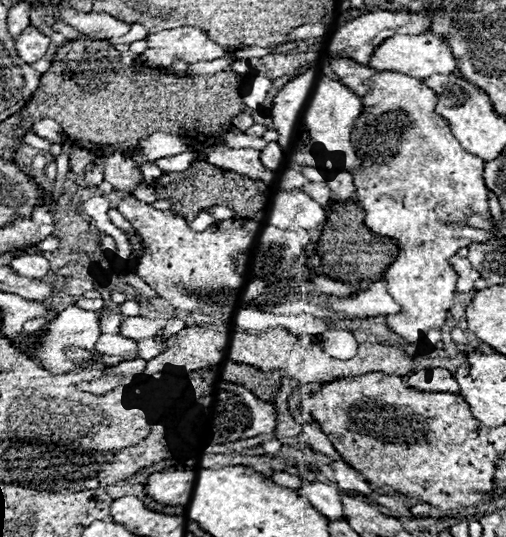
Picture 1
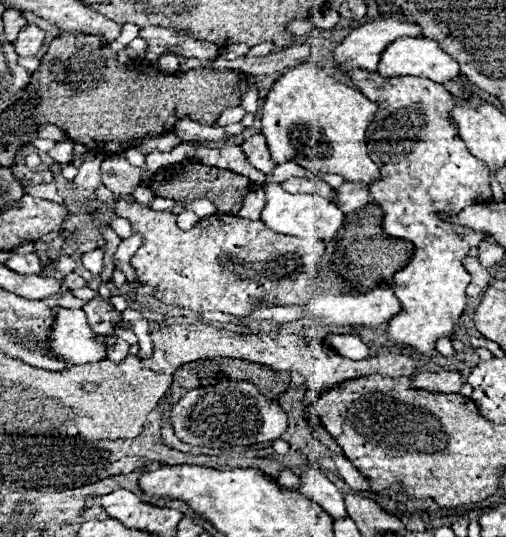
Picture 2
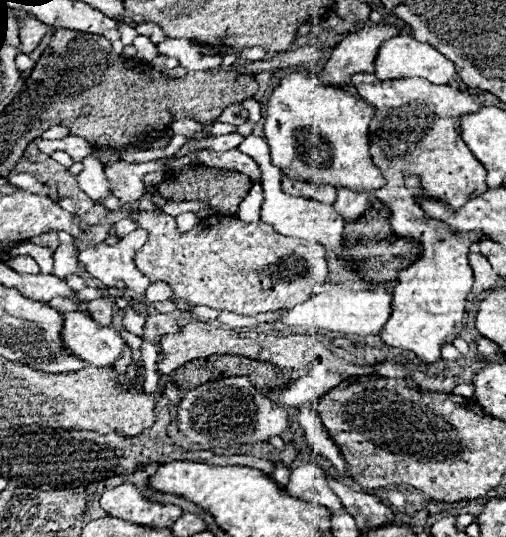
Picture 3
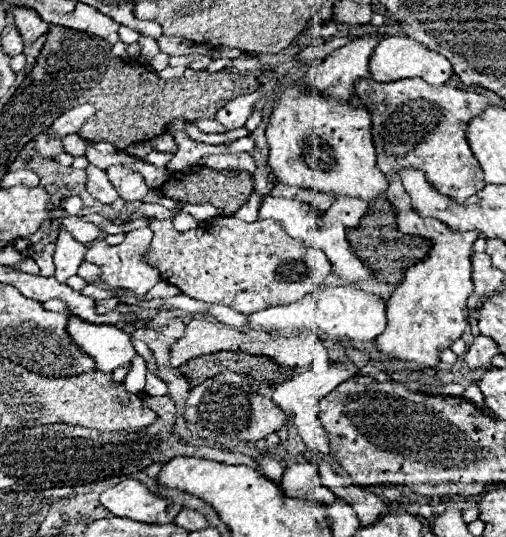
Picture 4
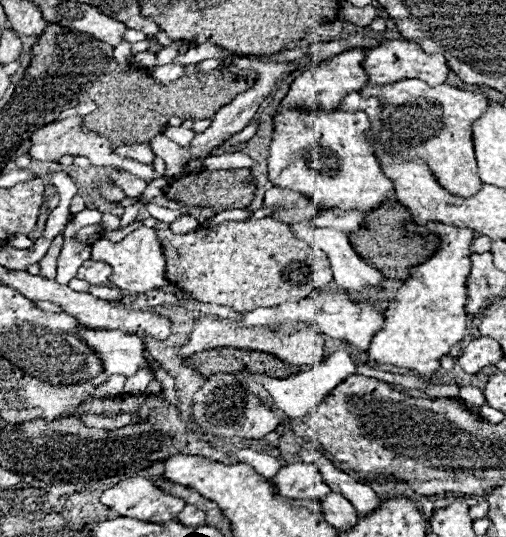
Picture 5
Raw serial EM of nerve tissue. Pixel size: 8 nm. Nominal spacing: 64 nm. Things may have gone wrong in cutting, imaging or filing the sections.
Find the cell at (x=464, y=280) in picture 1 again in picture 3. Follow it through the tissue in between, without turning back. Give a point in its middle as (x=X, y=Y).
(x=486, y=280)

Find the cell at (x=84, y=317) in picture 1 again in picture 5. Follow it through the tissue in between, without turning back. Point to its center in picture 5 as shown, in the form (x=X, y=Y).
(x=122, y=354)

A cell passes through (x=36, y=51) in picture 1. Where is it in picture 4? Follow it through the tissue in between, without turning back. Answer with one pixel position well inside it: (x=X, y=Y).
(x=31, y=26)

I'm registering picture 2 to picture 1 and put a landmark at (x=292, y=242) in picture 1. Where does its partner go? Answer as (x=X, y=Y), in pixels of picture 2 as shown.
(x=308, y=246)

